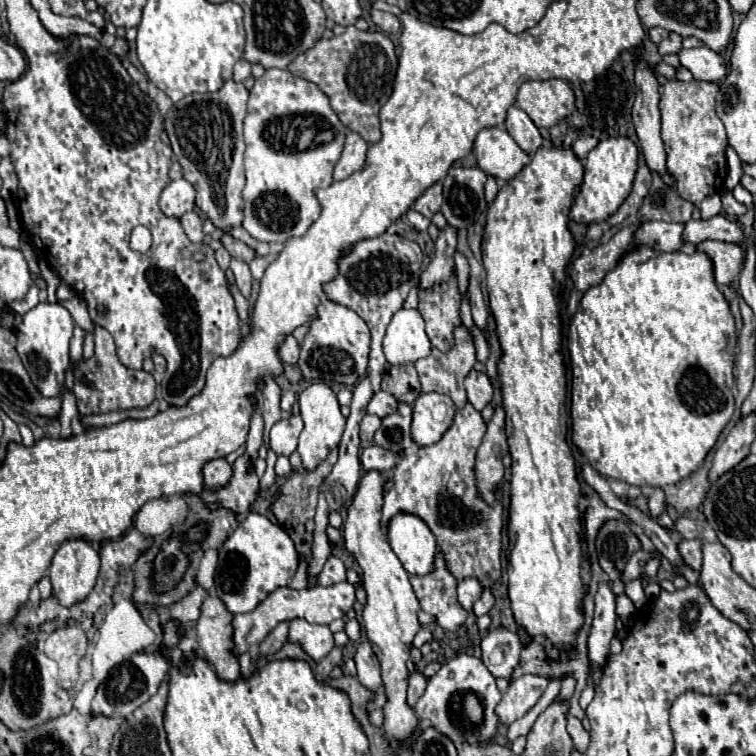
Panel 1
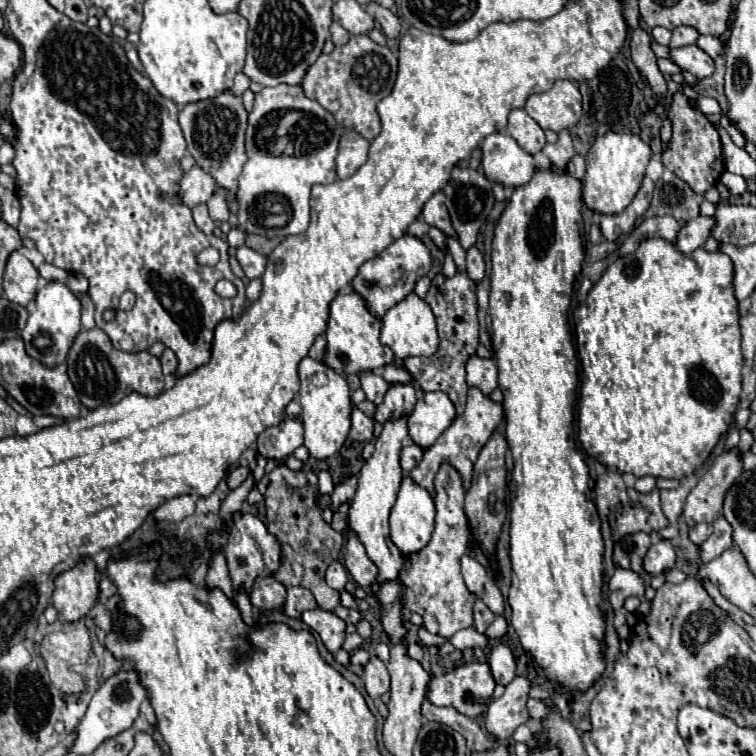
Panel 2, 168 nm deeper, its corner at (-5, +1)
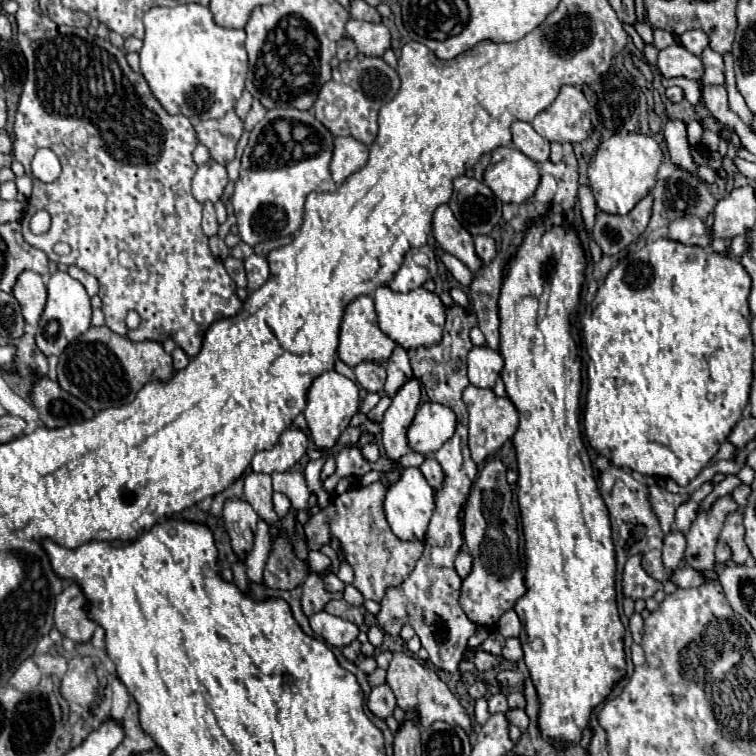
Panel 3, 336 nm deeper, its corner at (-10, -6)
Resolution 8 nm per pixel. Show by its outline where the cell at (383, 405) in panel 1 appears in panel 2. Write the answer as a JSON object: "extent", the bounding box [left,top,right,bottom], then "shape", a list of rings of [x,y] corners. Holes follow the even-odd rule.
{"extent":[360,373,390,405],"shape":[[[362,373],[360,377],[362,377],[360,383],[362,383],[362,389],[366,393],[366,399],[372,401],[374,405],[380,405],[384,395],[386,395],[386,391],[390,389],[390,385],[376,373]]]}

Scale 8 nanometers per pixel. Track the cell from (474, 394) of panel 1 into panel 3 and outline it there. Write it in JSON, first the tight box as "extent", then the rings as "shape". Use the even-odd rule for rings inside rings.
{"extent":[467,346,503,388],"shape":[[[473,346],[467,356],[469,380],[479,388],[493,388],[495,380],[503,368],[503,358],[489,346]]]}

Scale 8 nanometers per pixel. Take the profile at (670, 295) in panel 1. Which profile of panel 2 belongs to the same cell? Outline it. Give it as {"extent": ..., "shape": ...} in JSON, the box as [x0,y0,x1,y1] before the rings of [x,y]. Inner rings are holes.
{"extent":[574,239,744,479],"shape":[[[644,239],[636,253],[616,259],[608,265],[600,281],[592,287],[586,300],[574,311],[574,333],[576,349],[582,367],[580,395],[578,399],[578,435],[583,450],[598,459],[604,467],[616,469],[620,473],[632,473],[636,477],[664,477],[664,479],[682,479],[694,473],[712,453],[720,437],[728,431],[734,411],[740,401],[740,373],[744,357],[740,351],[740,325],[738,325],[738,301],[732,289],[732,261],[724,253],[708,253],[696,249],[688,255],[674,249],[670,241],[664,239]]]}

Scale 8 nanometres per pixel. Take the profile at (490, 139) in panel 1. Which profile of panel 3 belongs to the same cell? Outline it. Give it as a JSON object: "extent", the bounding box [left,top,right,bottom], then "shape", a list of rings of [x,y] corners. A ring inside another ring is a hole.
{"extent":[485,146,539,204],"shape":[[[513,146],[497,148],[485,170],[485,182],[501,202],[523,204],[533,198],[539,184],[537,164]]]}

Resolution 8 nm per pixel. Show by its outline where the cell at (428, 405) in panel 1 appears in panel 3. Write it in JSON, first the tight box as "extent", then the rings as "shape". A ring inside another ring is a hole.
{"extent":[407,402,455,456],"shape":[[[425,402],[423,406],[419,406],[407,430],[407,442],[411,450],[423,456],[433,456],[453,436],[453,432],[455,432],[453,410],[437,402]]]}

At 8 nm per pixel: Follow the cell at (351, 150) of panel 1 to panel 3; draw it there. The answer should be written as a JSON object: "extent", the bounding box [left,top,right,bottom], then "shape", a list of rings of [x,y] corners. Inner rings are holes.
{"extent":[331,136,369,184],"shape":[[[337,136],[335,138],[335,148],[333,148],[333,158],[331,158],[331,176],[335,184],[343,184],[343,180],[347,176],[351,176],[353,172],[361,170],[365,166],[369,158],[369,148],[351,138],[351,136]]]}

